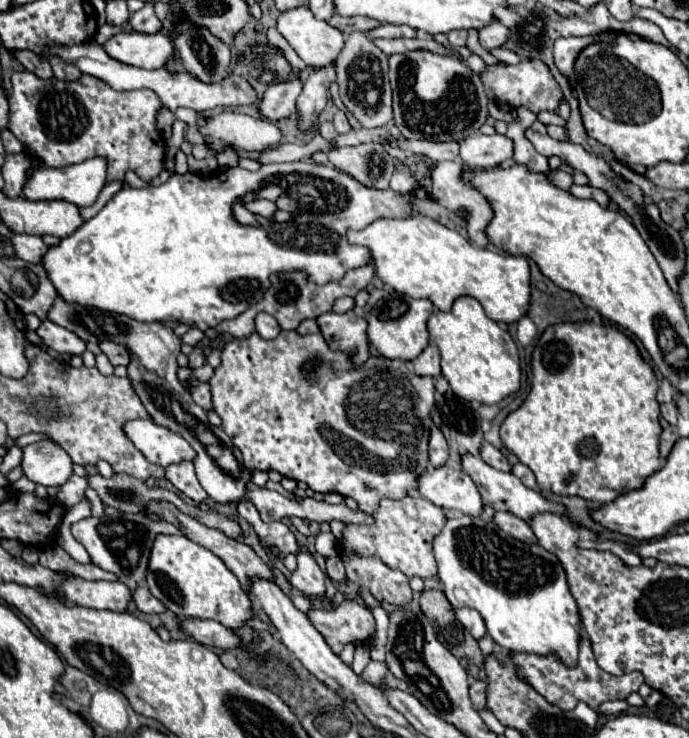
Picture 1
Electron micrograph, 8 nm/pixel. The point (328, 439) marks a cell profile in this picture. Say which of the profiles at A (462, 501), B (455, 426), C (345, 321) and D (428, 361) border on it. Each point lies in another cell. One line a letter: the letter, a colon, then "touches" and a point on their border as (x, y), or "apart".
A: touches (419, 475)
B: touches (431, 409)
C: touches (342, 351)
D: touches (418, 374)

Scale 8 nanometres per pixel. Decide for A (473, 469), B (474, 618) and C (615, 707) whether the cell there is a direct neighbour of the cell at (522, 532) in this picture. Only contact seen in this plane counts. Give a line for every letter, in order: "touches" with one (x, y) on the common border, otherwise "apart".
A: touches (513, 514)
B: apart
C: apart

